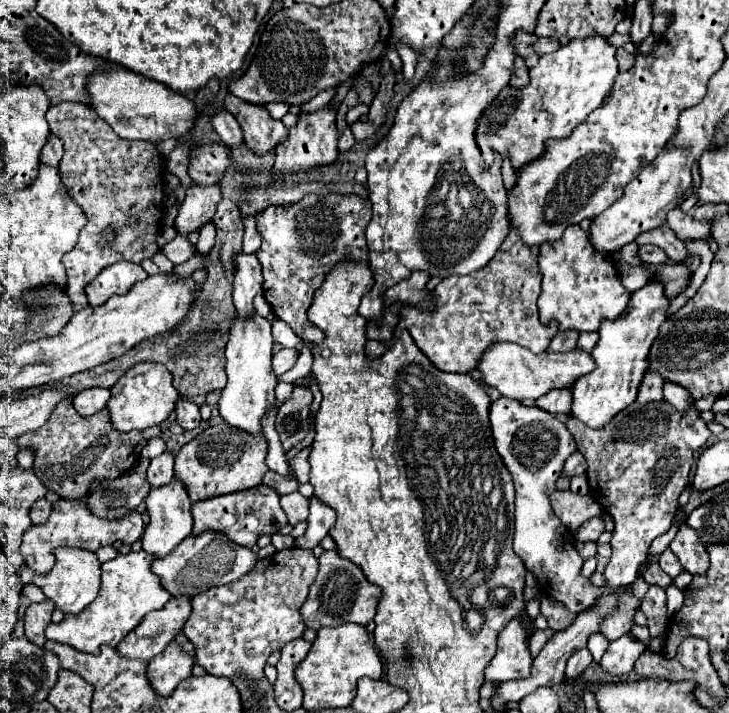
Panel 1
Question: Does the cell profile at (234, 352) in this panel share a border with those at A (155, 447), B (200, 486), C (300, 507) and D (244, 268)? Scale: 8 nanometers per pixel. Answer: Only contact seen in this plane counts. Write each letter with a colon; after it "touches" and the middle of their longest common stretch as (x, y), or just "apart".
A: apart
B: touches (241, 429)
C: apart
D: touches (244, 317)

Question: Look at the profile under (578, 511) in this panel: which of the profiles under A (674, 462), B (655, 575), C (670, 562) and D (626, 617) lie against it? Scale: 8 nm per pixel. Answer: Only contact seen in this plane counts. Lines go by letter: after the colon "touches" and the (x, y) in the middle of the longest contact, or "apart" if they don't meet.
A: touches (597, 502)
B: apart
C: apart
D: touches (556, 514)

